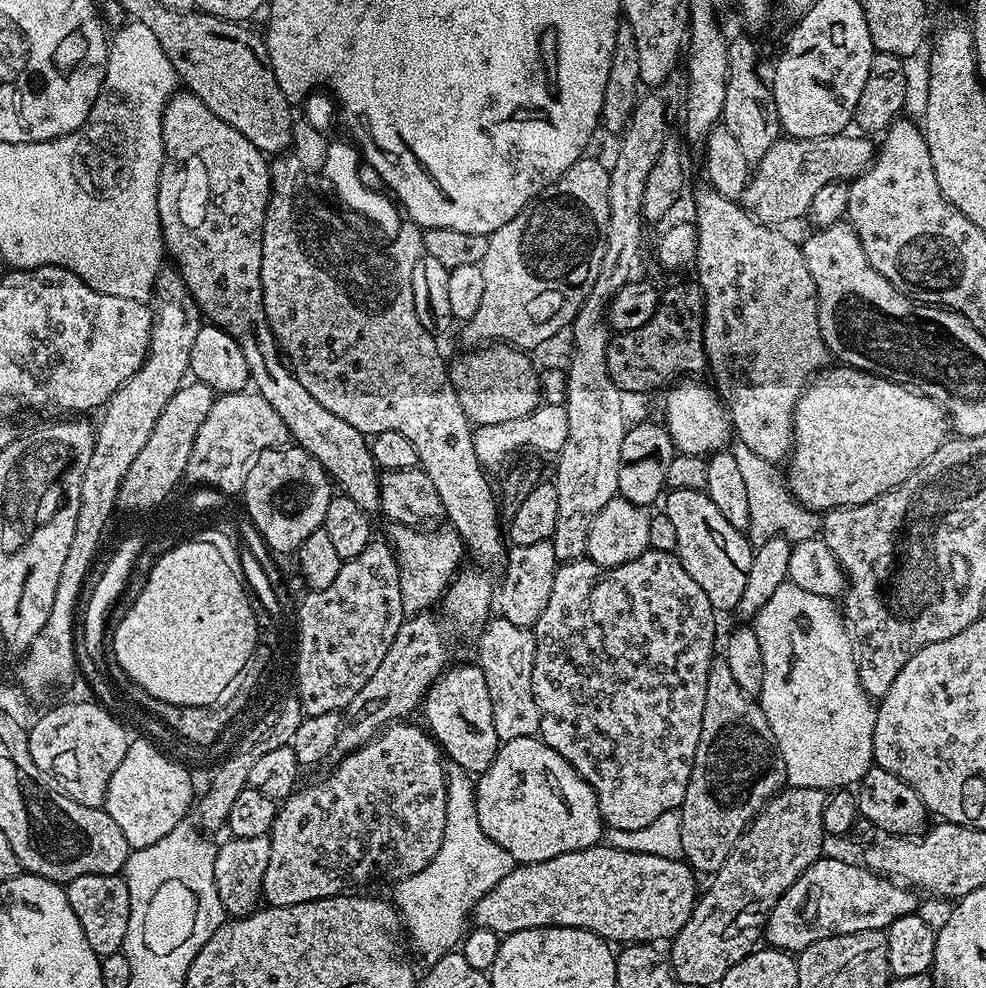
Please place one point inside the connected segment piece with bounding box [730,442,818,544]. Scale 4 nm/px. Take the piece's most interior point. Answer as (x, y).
(774, 512)

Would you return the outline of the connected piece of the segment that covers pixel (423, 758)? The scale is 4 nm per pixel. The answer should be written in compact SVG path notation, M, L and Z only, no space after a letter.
M396 722L383 729L369 744L361 746L357 752L352 752L332 773L328 776L328 782L312 784L309 788L293 791L279 805L276 820L272 823L270 831L270 845L267 849L268 865L266 866L266 878L264 879L263 899L273 908L301 904L311 900L321 900L327 896L339 896L345 891L348 883L360 884L371 876L381 876L384 880L408 880L416 876L420 871L427 869L432 863L434 854L444 843L444 830L446 828L446 768L442 766L438 758L442 756L437 743L425 732L408 724L410 722Z

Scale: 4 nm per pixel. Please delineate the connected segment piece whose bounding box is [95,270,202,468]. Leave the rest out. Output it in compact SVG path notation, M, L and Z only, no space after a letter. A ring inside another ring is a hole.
M157 271L151 296L150 308L154 315L144 364L107 397L109 400L100 420L101 428L95 429L96 439L100 441L100 456L104 456L104 452L112 452L112 456L108 456L108 464L112 464L112 468L120 468L120 464L132 465L132 459L154 430L166 402L170 402L173 394L181 388L183 376L188 372L188 348L202 323L200 309L175 271Z

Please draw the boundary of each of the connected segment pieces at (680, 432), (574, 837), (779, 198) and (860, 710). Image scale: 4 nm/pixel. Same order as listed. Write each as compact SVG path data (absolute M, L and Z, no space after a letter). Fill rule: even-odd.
M686 380L674 385L664 398L664 427L681 454L702 458L723 451L732 440L731 420L719 395L711 388Z
M536 736L503 741L498 751L496 751L494 762L485 772L479 773L474 787L476 790L477 812L481 826L488 833L489 839L503 849L503 851L507 852L517 865L538 863L546 859L558 858L559 855L566 854L570 851L582 851L584 848L595 848L601 843L600 831L606 828L606 824L600 813L600 800L596 796L595 787L576 771L575 766L571 764L571 762L566 758L562 758L562 754L555 752L550 745L545 744L543 740Z
M841 134L839 136L823 136L821 140L798 140L795 138L781 138L774 142L774 146L770 148L764 155L764 157L754 166L754 171L751 173L748 185L744 188L744 198L742 201L743 207L747 208L753 216L762 224L769 226L784 226L787 220L796 220L801 215L802 217L808 211L808 205L814 198L814 194L817 194L818 190L822 190L822 186L827 184L834 184L837 182L851 182L858 176L864 175L868 171L870 165L874 160L874 148L872 150L872 144L867 140L869 138L864 134L857 134L858 136L848 136L849 134Z
M783 582L777 586L754 619L764 663L758 703L766 714L766 722L770 722L770 730L774 730L776 749L780 751L780 760L786 766L787 783L793 788L830 790L835 786L852 786L852 783L855 785L863 781L864 775L874 764L874 700L860 682L860 666L853 633L849 625L848 628L844 625L842 612L840 617L839 610L832 604L835 603L827 596L810 594L794 583Z

